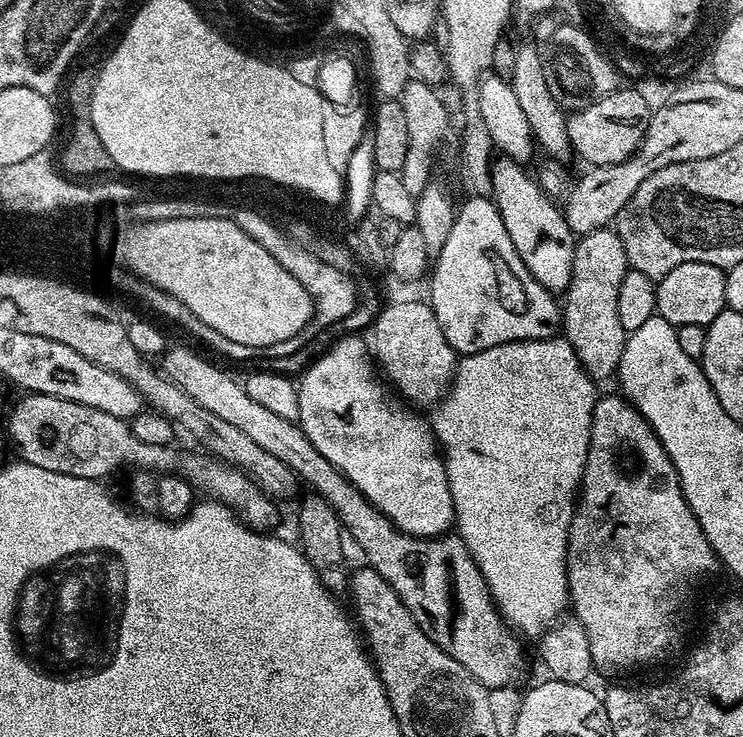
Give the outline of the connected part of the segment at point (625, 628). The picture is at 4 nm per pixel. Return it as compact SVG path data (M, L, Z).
M601 395L596 401L592 411L592 433L590 434L590 446L586 454L586 466L584 478L578 489L578 499L572 513L572 524L568 527L568 594L570 597L571 611L582 622L582 630L586 630L586 638L590 638L590 654L592 663L600 668L640 668L643 664L656 664L659 660L667 658L671 652L676 652L683 642L684 636L680 633L680 615L688 604L688 595L696 588L696 583L703 576L711 574L718 568L716 551L712 548L702 532L702 526L698 526L698 518L690 510L686 498L680 489L680 479L674 470L674 462L666 454L666 450L660 445L659 438L654 430L642 418L640 411L623 395Z

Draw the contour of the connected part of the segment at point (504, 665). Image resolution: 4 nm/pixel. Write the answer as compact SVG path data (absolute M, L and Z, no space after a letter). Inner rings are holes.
M169 347L168 351L162 356L162 372L170 380L177 384L198 404L205 407L212 414L218 415L225 422L230 422L235 428L247 435L257 446L268 450L276 458L280 458L286 466L293 469L296 475L306 485L309 484L311 491L317 496L321 496L326 502L332 504L333 510L340 518L343 531L364 551L367 567L378 570L386 582L402 598L406 610L414 618L414 622L421 627L422 631L429 636L436 644L444 648L450 655L458 660L467 670L485 685L489 690L504 688L516 676L516 667L520 664L520 652L516 649L518 636L510 627L507 620L500 615L494 598L488 589L486 578L482 576L482 570L474 562L470 550L456 534L445 534L442 536L411 536L397 528L396 523L384 513L370 503L361 492L348 481L333 464L326 462L322 454L306 438L306 434L300 429L297 421L287 421L281 415L274 414L271 410L266 410L261 403L254 402L250 394L241 386L237 385L220 368L215 368L208 360L203 360L196 352L191 352L188 348Z

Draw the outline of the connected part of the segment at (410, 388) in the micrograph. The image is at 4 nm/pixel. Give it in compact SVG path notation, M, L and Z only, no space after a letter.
M400 300L397 304L385 303L376 315L376 321L364 329L362 339L377 369L383 373L387 383L405 401L413 400L413 402L408 401L413 405L429 404L432 406L448 391L448 385L458 363L458 353L452 349L450 342L446 342L446 334L442 334L442 326L438 326L438 318L434 314L431 303L424 301L423 304L420 300Z

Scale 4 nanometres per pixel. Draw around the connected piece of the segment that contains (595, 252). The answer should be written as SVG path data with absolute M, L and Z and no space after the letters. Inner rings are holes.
M611 227L576 240L572 277L562 296L562 335L574 346L586 374L596 382L615 377L622 358L626 333L618 322L618 289L629 270L622 238Z

